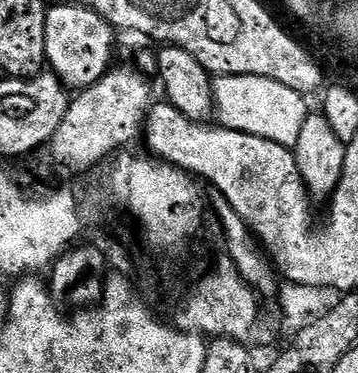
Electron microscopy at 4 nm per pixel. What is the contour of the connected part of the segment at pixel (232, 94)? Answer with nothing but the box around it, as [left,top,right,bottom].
[211,75,308,148]

